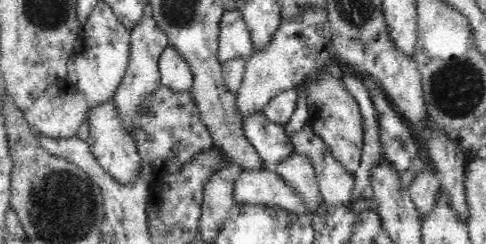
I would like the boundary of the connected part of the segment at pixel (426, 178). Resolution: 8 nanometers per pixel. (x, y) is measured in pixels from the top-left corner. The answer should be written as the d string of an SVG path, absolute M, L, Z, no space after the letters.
M421 170L410 183L408 190L421 218L435 206L435 199L441 190L439 179L435 170Z

